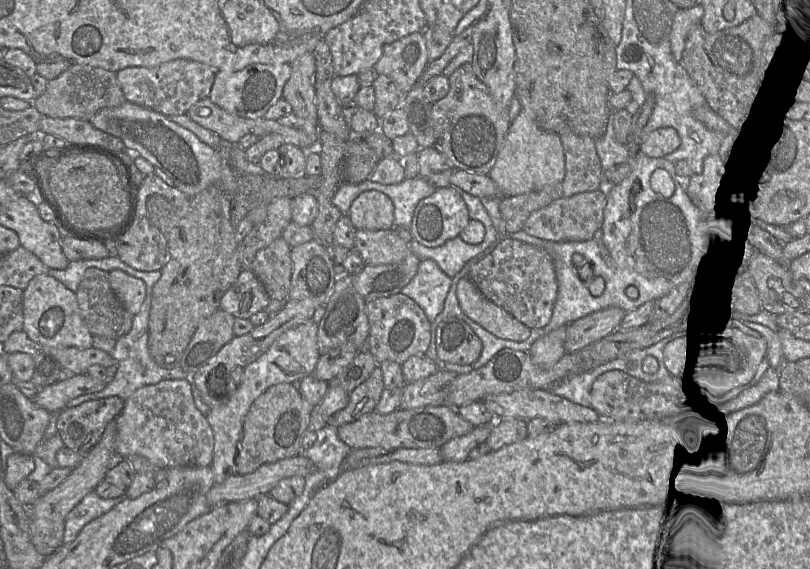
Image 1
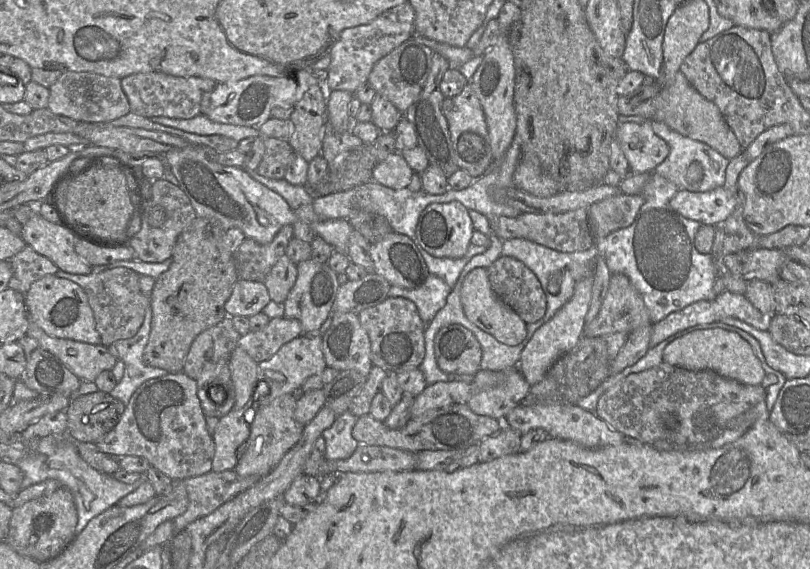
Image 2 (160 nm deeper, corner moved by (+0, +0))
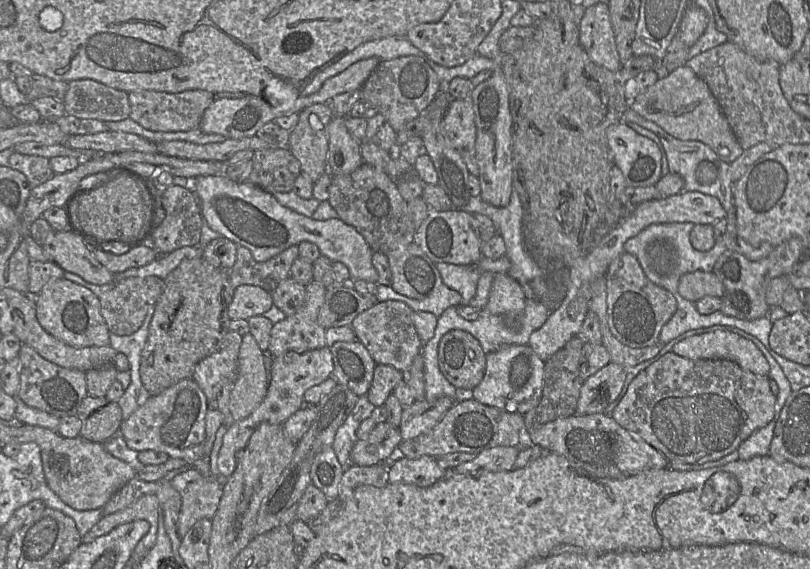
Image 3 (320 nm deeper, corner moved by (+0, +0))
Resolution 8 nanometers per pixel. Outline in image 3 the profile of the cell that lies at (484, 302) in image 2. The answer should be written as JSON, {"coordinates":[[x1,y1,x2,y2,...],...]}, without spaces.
{"coordinates":[[495,273,488,302,483,310,506,318,517,317,525,308,522,286,506,273]]}

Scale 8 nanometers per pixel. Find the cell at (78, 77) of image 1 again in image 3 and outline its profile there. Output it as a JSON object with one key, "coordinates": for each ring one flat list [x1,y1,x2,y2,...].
{"coordinates":[[92,79,68,82,63,105,67,115,80,119,122,121,130,115,127,92]]}

